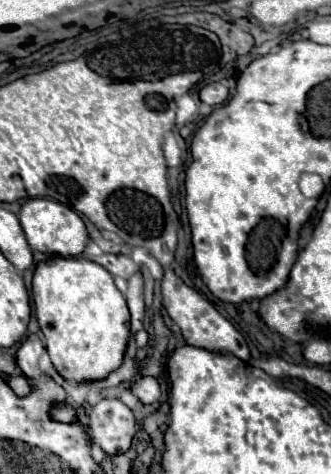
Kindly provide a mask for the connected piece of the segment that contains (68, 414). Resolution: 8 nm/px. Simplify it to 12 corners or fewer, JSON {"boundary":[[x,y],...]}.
{"boundary":[[69,405],[53,409],[51,417],[59,421],[75,421],[77,413]]}

